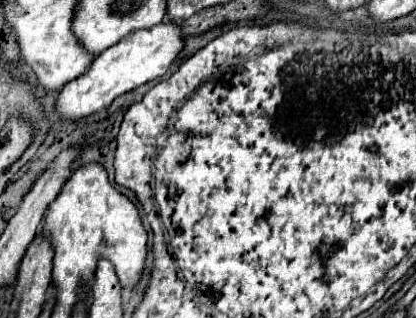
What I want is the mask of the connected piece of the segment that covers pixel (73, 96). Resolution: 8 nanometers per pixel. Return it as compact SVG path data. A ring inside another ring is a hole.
M160 23L160 25L154 25L152 29L136 29L120 43L100 53L94 59L92 67L82 77L62 87L56 99L56 109L60 117L66 121L74 121L74 119L92 115L100 111L104 105L110 105L114 97L128 93L152 79L160 79L170 69L172 61L178 57L182 49L184 49L182 29L176 23Z

